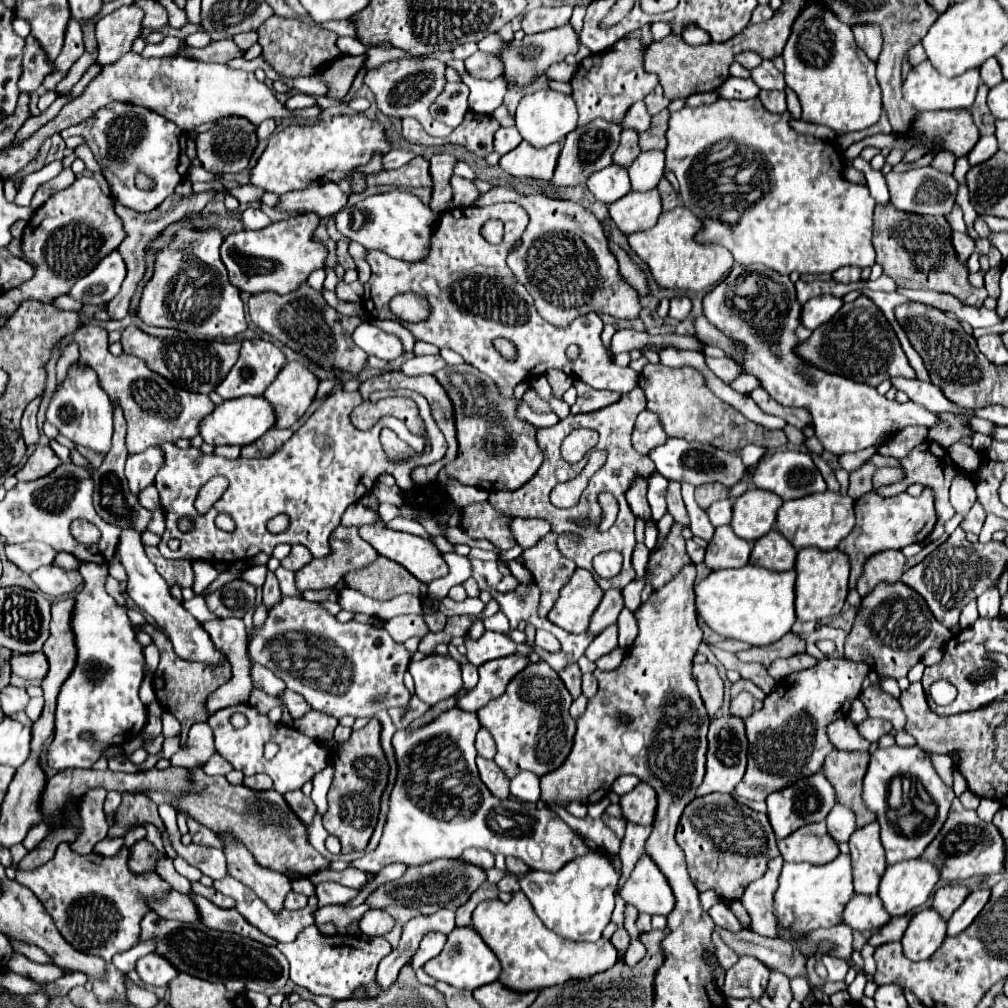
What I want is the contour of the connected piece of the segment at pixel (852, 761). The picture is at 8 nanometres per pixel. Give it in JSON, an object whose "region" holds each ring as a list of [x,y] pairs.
{"region":[[[834,750],[830,756],[826,756],[822,768],[836,790],[838,804],[854,810],[858,828],[876,820],[874,812],[866,810],[866,804],[862,802],[862,778],[866,774],[868,760],[870,754],[850,754]]]}

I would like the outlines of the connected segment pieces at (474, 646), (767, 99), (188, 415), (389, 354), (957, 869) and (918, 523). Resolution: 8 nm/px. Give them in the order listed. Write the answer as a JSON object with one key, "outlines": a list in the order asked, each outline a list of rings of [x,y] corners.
{"outlines":[[[[486,630],[478,642],[472,642],[468,636],[464,640],[466,640],[466,648],[468,648],[466,658],[474,666],[480,666],[488,660],[496,660],[496,658],[504,658],[504,656],[520,652],[518,644],[514,644],[512,638],[508,638],[506,634],[490,632],[490,630]]],[[[762,90],[758,98],[762,100],[762,104],[764,104],[766,110],[770,110],[770,112],[774,112],[774,114],[786,112],[786,94],[784,94],[784,92],[778,92],[778,90],[766,92],[766,90]]],[[[86,324],[86,326],[80,326],[74,334],[62,336],[58,344],[58,352],[62,354],[72,340],[78,344],[80,364],[90,366],[98,374],[98,382],[102,390],[110,396],[112,404],[122,408],[124,418],[128,422],[126,446],[130,454],[142,452],[160,442],[176,442],[180,438],[194,438],[196,434],[200,434],[200,422],[208,414],[212,414],[216,408],[208,396],[176,388],[164,376],[158,376],[156,372],[152,372],[140,358],[126,356],[126,354],[122,356],[110,354],[108,332],[102,326]]],[[[364,322],[360,324],[354,334],[352,334],[352,340],[358,348],[362,348],[366,354],[374,354],[386,362],[390,360],[396,360],[404,354],[404,346],[400,342],[400,338],[396,334],[388,334],[388,332],[382,332],[380,328]]],[[[960,800],[952,802],[948,820],[944,822],[938,838],[930,842],[930,846],[922,854],[924,860],[936,862],[940,868],[942,880],[966,880],[972,876],[986,876],[992,872],[1004,872],[1006,844],[1002,842],[1002,834],[998,834],[992,822],[980,822],[976,810],[966,810]]],[[[924,490],[922,496],[914,498],[910,494],[898,494],[894,498],[880,498],[878,494],[864,494],[856,500],[856,526],[840,544],[838,550],[846,552],[850,556],[852,572],[848,588],[854,590],[858,578],[862,576],[864,564],[872,554],[884,552],[884,550],[902,550],[904,546],[922,542],[936,524],[936,510],[934,510],[934,494],[932,490]]]]}

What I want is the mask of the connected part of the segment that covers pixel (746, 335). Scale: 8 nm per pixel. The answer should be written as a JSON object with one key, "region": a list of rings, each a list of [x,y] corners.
{"region":[[[734,264],[730,274],[712,288],[704,300],[704,316],[734,342],[744,346],[740,368],[744,374],[752,374],[760,380],[760,386],[782,406],[806,408],[812,416],[816,438],[822,446],[840,456],[846,452],[858,452],[870,446],[880,446],[894,432],[906,426],[934,428],[940,420],[938,414],[928,412],[916,402],[890,402],[878,394],[874,386],[842,378],[810,366],[810,362],[798,358],[796,328],[800,326],[802,304],[796,298],[794,284],[788,276],[778,274],[762,264]]]}

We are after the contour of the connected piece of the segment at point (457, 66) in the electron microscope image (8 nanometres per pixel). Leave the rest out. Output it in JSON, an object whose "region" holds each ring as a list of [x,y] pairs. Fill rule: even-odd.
{"region":[[[453,59],[446,65],[454,68],[460,74],[462,82],[468,84],[468,88],[470,88],[470,110],[482,112],[482,114],[492,114],[502,104],[502,98],[506,94],[506,80],[504,78],[476,80],[467,73],[464,62],[458,59]]]}

